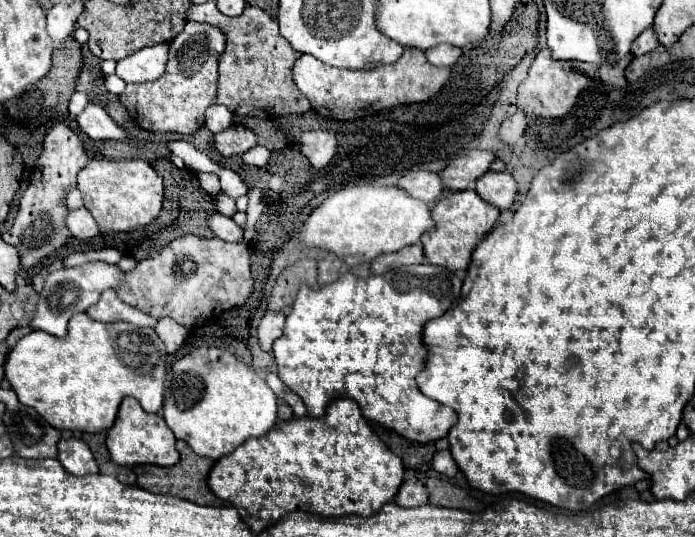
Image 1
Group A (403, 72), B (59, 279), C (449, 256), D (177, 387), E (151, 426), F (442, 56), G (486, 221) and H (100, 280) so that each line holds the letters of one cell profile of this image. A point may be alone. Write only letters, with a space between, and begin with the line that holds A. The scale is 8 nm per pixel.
A
B H
C G
D
E
F

